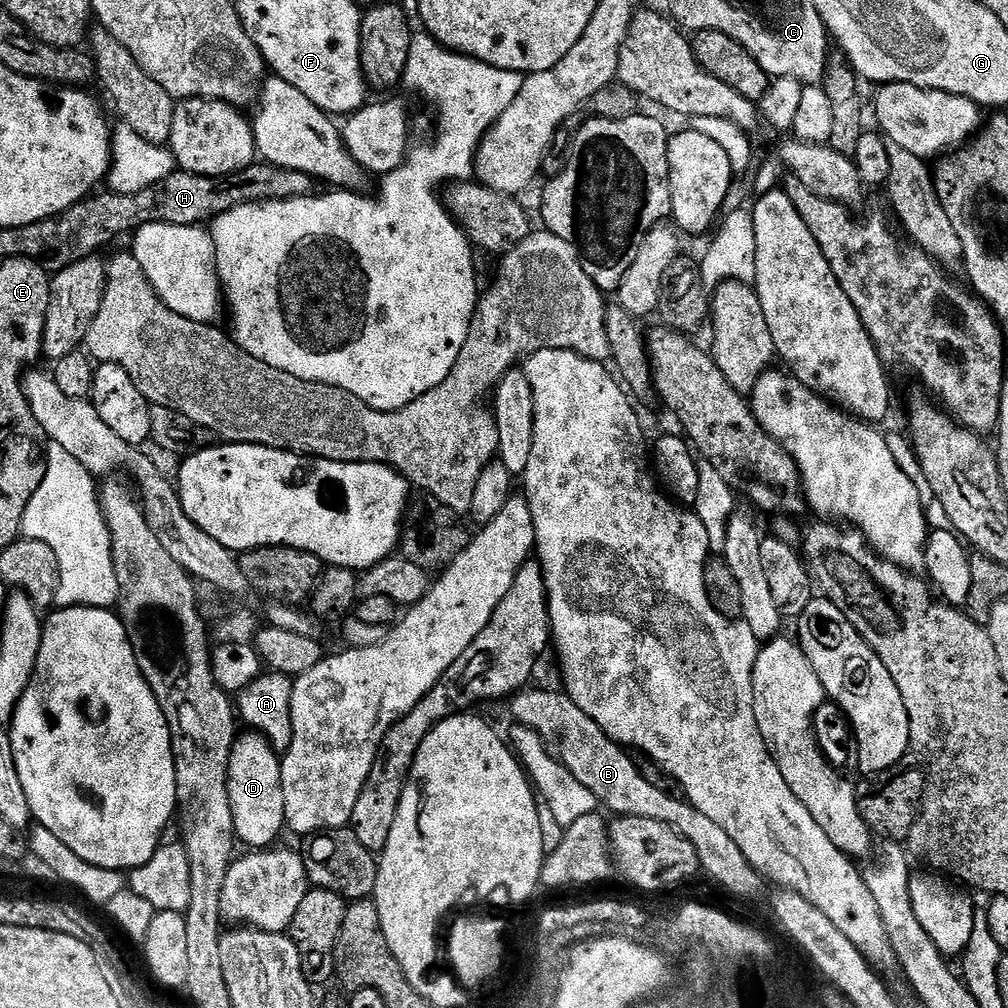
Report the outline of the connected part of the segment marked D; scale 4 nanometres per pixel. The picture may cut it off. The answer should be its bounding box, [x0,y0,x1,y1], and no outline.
[228,730,286,850]

